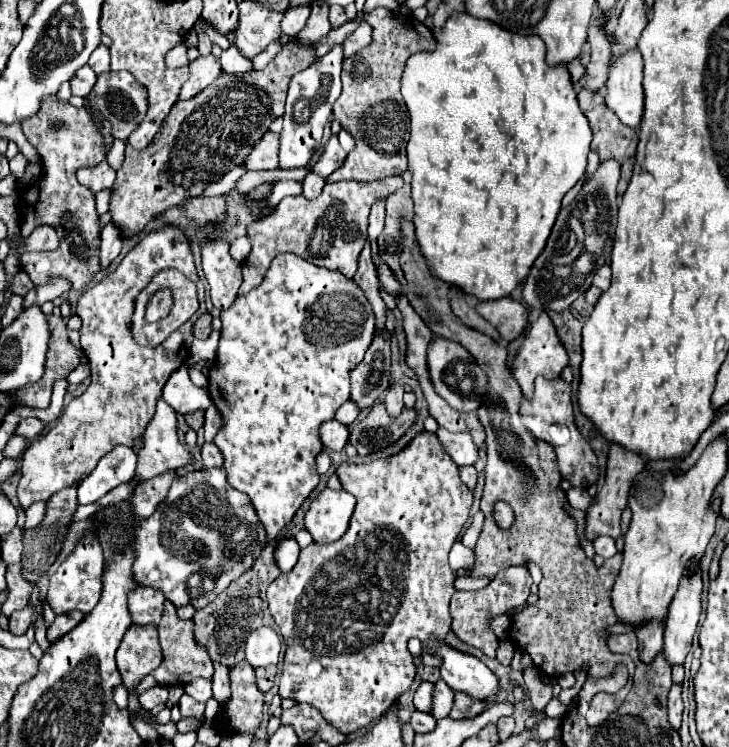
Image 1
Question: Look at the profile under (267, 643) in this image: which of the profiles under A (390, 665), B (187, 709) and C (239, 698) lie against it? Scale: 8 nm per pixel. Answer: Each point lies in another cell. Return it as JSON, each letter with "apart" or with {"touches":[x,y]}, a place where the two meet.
{"A":{"touches":[279,635]},"B":"apart","C":{"touches":[249,664]}}

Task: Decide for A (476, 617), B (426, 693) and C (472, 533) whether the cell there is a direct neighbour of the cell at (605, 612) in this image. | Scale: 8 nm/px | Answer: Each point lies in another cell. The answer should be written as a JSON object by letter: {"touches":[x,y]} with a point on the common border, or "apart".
{"A":{"touches":[506,567]},"B":"apart","C":{"touches":[480,528]}}

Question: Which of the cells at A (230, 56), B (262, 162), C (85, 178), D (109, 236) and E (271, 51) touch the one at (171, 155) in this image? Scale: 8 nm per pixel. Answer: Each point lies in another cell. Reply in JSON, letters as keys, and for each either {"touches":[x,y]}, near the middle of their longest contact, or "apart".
{"A":{"touches":[236,73]},"B":{"touches":[252,146]},"C":{"touches":[114,180]},"D":{"touches":[118,229]},"E":{"touches":[269,61]}}

